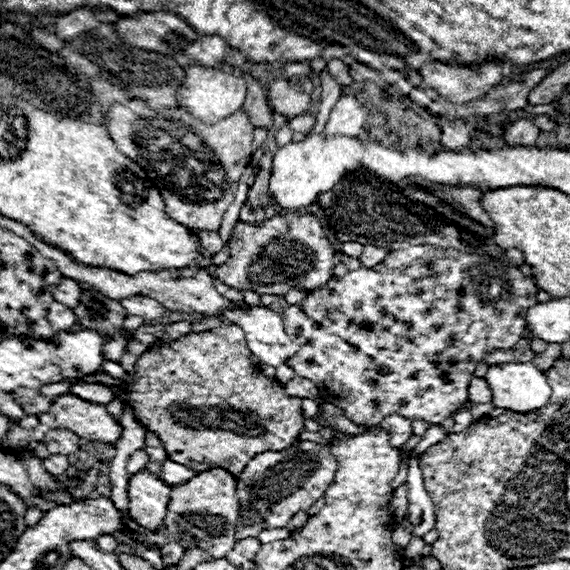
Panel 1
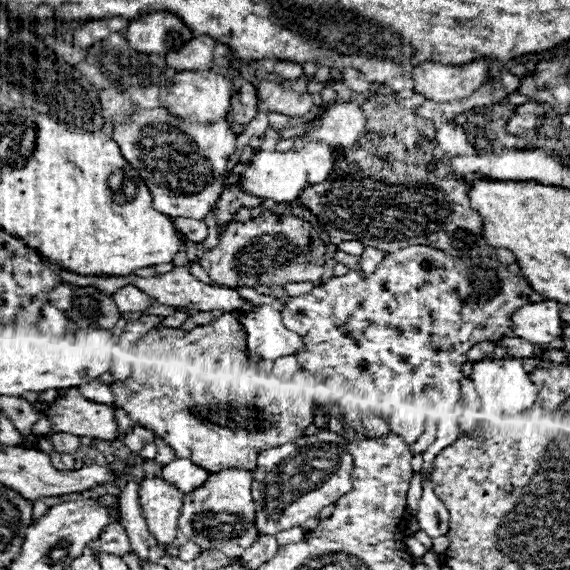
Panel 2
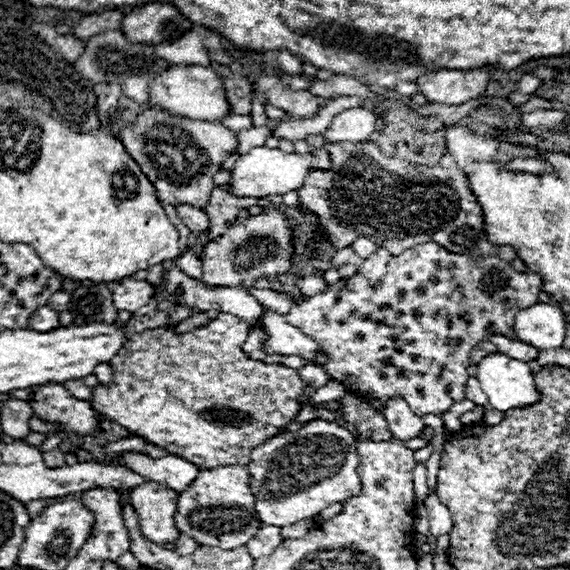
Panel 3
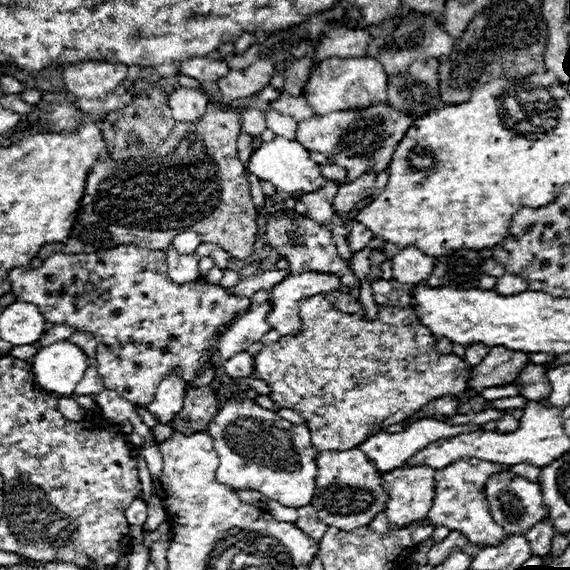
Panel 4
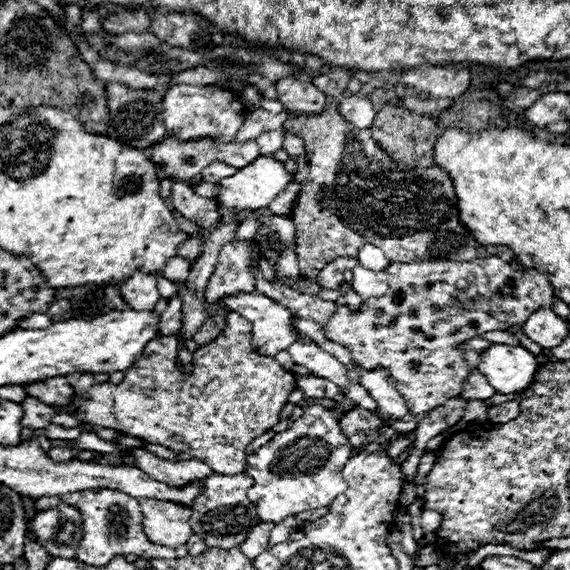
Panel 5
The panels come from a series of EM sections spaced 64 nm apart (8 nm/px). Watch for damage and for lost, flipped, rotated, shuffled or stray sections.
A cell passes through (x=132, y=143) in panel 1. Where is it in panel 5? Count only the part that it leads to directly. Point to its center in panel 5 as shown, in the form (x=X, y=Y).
(x=182, y=160)

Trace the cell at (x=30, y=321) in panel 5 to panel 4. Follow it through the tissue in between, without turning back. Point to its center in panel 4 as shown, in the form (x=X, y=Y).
(x=506, y=285)

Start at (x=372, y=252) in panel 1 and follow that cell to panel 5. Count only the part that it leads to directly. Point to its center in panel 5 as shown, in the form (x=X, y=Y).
(x=370, y=285)

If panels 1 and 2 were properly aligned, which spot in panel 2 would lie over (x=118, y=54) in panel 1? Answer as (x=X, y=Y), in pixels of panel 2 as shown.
(x=123, y=61)

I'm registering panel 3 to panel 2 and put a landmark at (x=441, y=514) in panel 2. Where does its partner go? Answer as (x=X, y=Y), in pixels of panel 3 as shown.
(x=444, y=513)

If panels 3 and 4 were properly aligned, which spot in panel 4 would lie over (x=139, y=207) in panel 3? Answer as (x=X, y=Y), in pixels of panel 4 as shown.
(x=405, y=183)

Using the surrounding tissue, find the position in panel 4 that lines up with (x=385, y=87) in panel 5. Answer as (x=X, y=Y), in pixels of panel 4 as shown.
(x=150, y=80)

